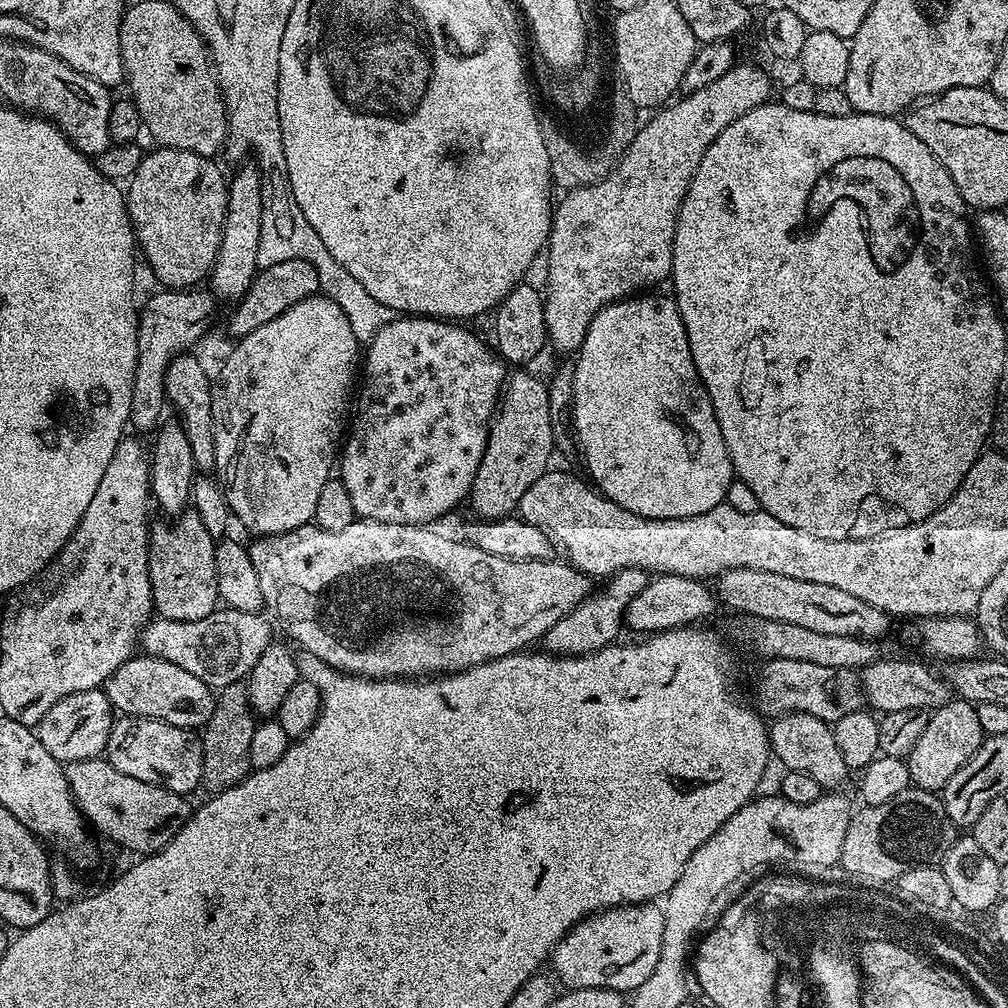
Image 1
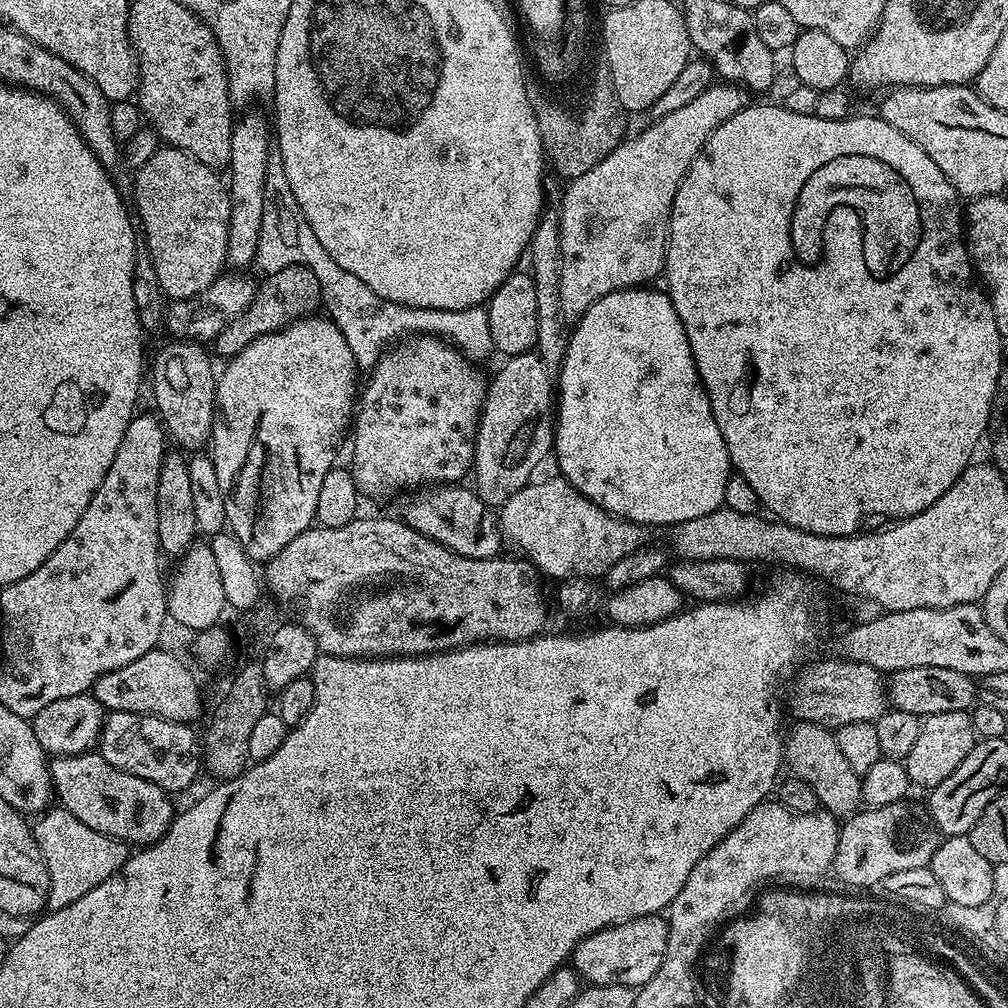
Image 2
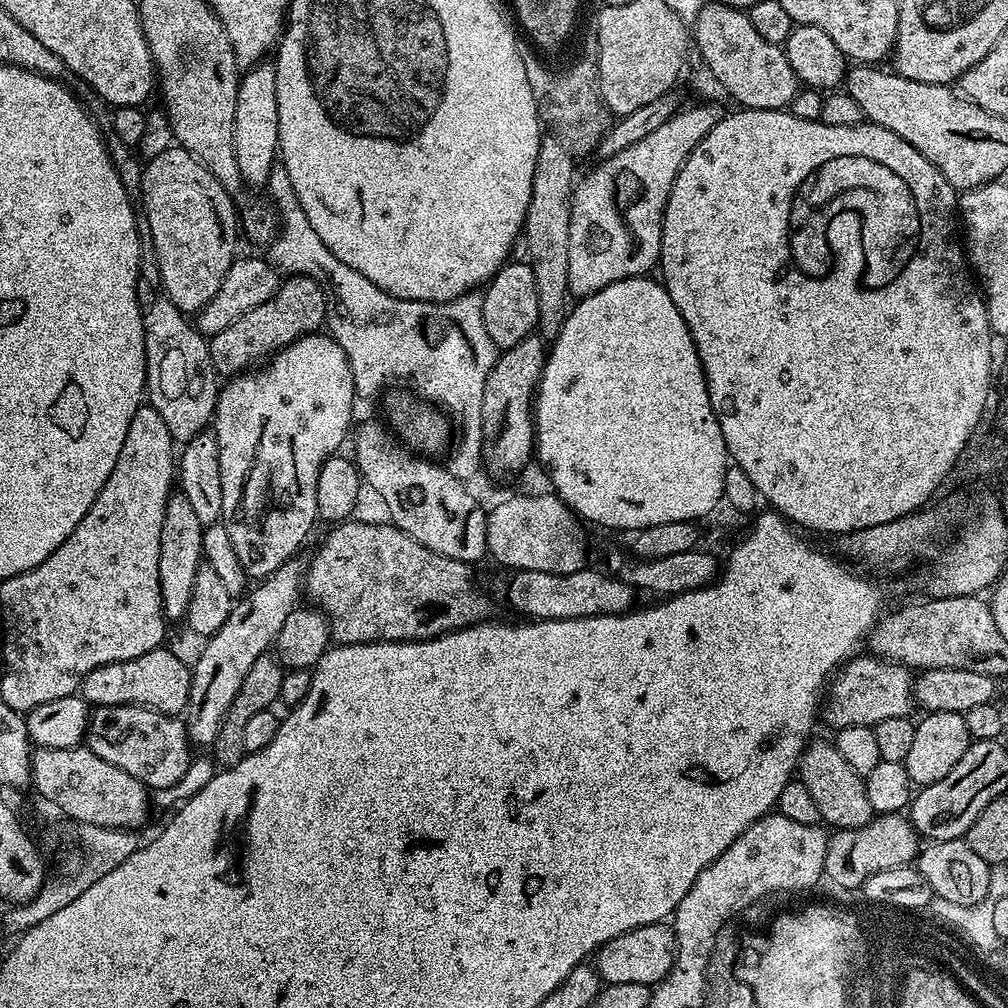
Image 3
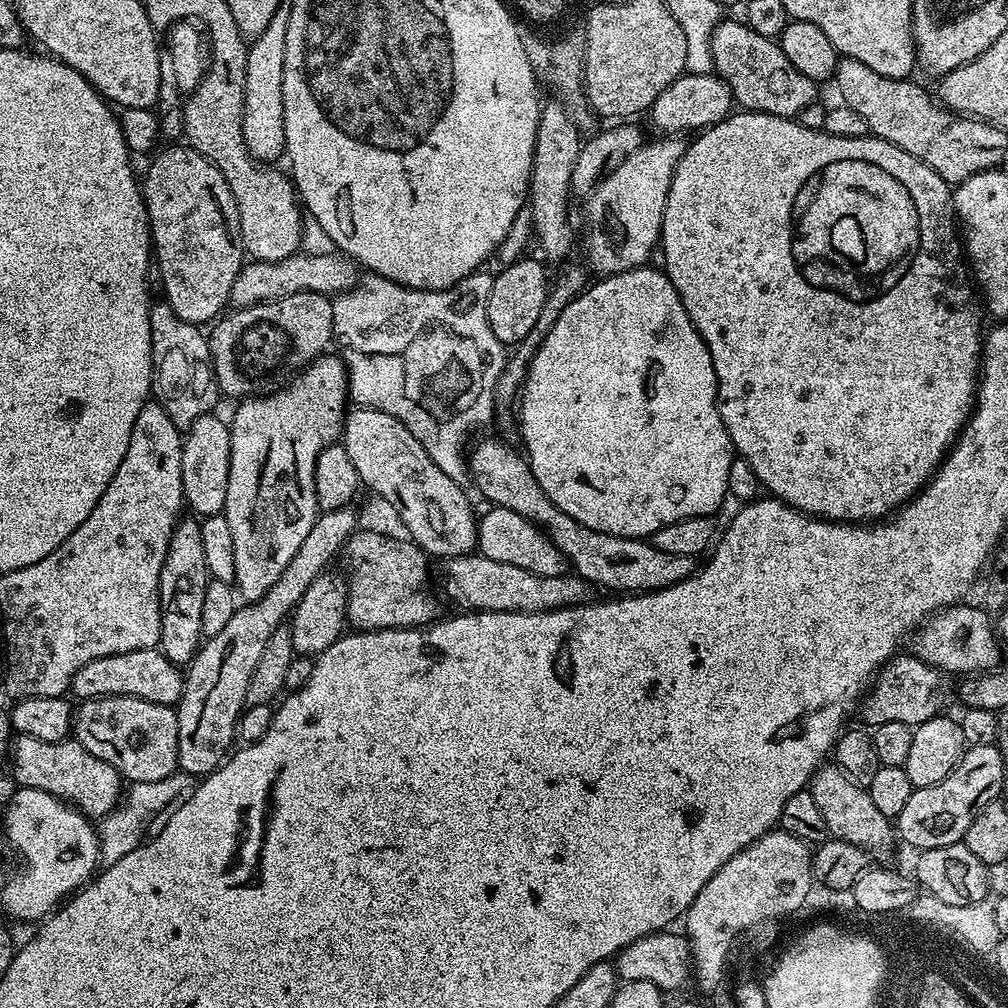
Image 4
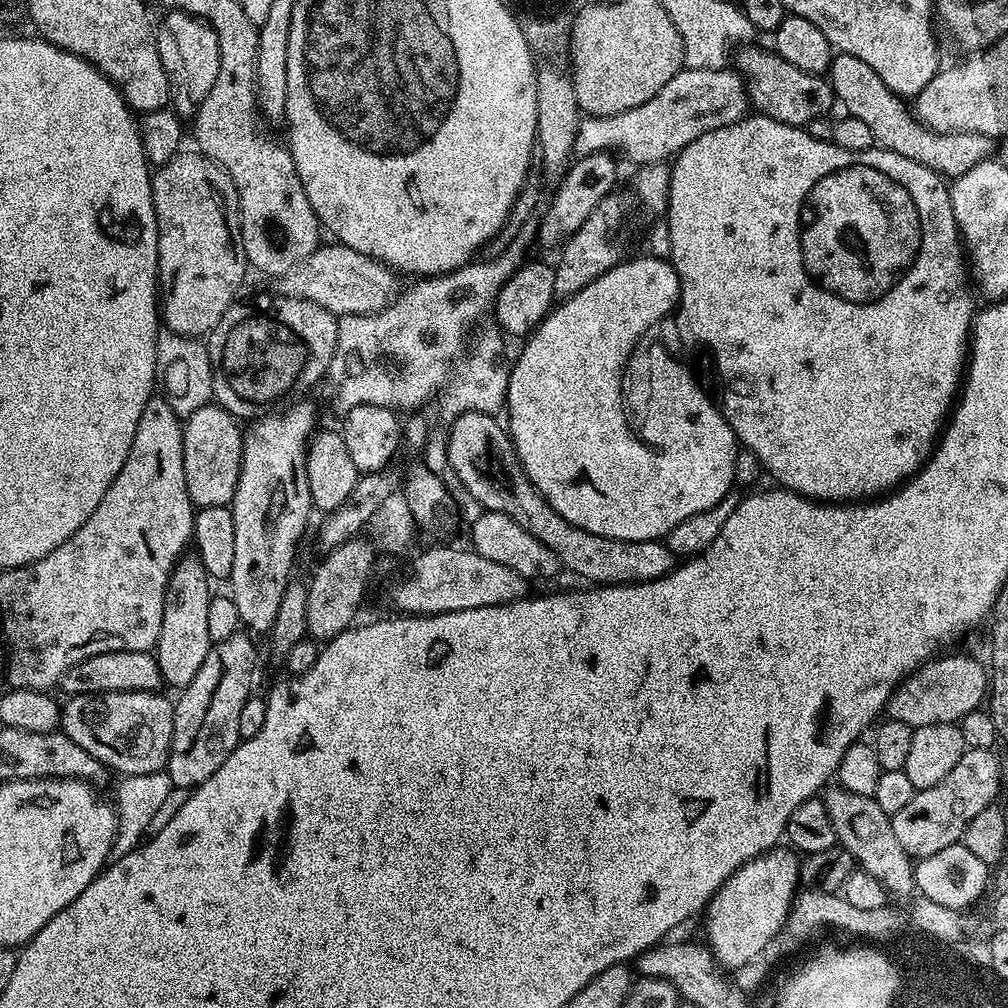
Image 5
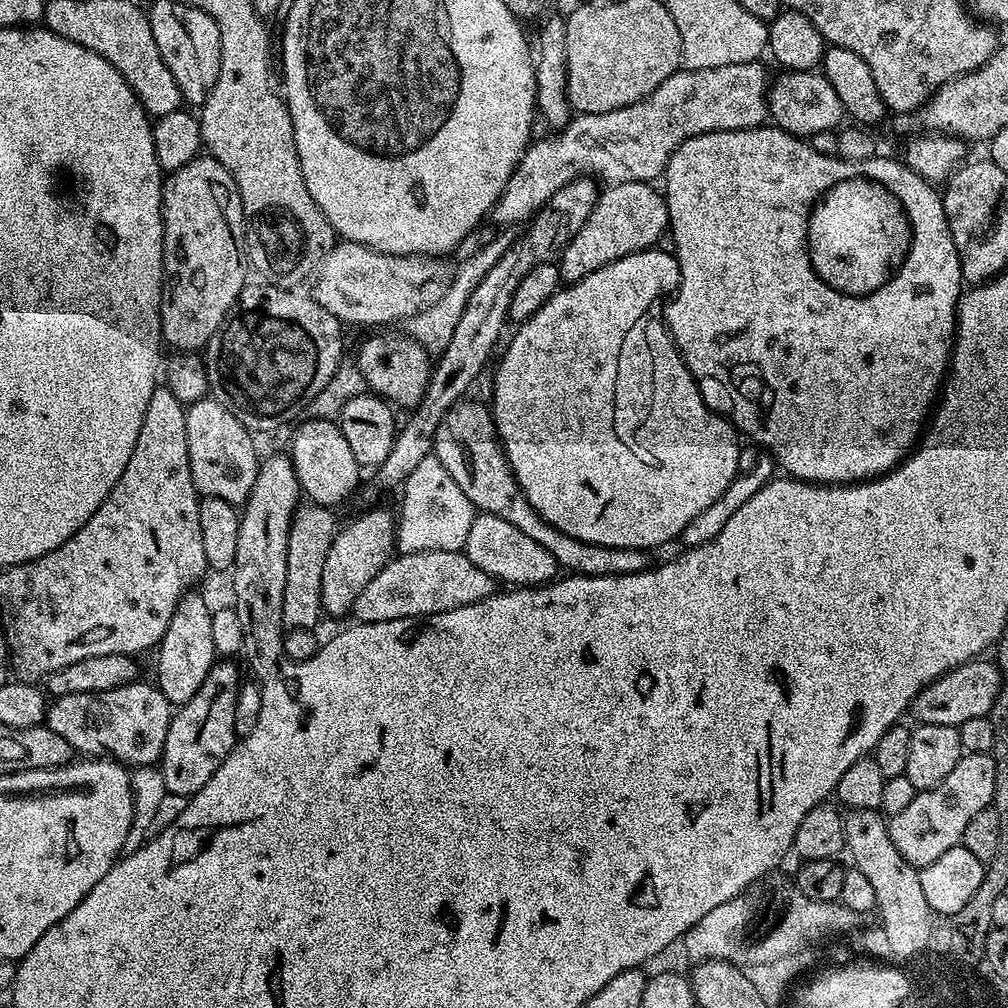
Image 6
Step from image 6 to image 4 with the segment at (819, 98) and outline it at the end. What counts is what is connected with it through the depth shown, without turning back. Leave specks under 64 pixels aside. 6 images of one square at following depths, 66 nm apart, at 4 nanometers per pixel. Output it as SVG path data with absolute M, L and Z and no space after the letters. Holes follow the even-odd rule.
M721 19L710 42L715 75L728 85L733 101L746 112L789 118L799 117L802 109L817 103L817 81L798 74L776 40L762 38L749 24L736 20Z

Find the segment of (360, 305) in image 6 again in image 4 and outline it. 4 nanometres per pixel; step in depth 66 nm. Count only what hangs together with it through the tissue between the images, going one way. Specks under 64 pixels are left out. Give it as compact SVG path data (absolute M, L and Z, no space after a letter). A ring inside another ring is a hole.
M335 251L317 256L297 254L278 262L252 260L245 263L240 269L238 278L234 280L229 303L236 308L249 308L255 304L268 304L271 300L281 300L299 292L317 292L332 298L348 291L357 283L356 272L358 273L357 265L347 256L337 254Z

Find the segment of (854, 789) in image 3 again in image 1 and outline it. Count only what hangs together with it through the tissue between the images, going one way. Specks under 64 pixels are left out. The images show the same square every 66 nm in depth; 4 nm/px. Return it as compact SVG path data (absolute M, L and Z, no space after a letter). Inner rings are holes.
M790 712L787 716L775 717L770 724L770 752L785 764L783 767L787 771L810 774L810 778L814 778L814 782L818 782L824 790L839 789L836 787L850 776L850 769L846 762L842 762L830 725L810 714Z

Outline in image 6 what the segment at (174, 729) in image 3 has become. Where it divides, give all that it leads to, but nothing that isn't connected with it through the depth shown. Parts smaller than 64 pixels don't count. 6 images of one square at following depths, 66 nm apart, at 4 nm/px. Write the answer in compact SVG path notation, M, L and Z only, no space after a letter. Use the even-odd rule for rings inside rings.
M140 683L123 684L114 690L95 692L94 694L57 696L49 703L46 713L46 727L54 730L54 734L66 738L66 742L70 742L70 746L77 753L87 754L92 758L119 760L125 766L155 765L163 754L174 706L166 698L166 694L162 694L162 690L156 687L155 683Z

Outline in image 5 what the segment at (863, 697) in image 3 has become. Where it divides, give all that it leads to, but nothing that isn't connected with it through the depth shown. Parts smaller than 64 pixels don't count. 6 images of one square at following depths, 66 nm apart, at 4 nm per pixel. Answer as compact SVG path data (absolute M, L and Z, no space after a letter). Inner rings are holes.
M942 656L921 664L893 690L886 709L887 719L906 722L914 730L935 724L956 724L985 703L990 692L989 669L972 656Z

